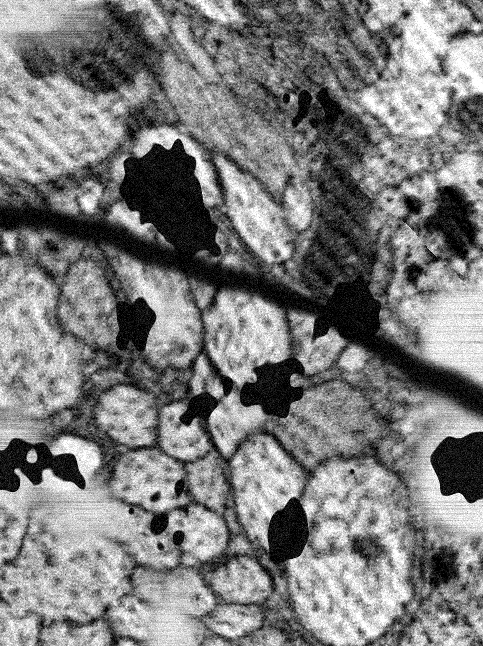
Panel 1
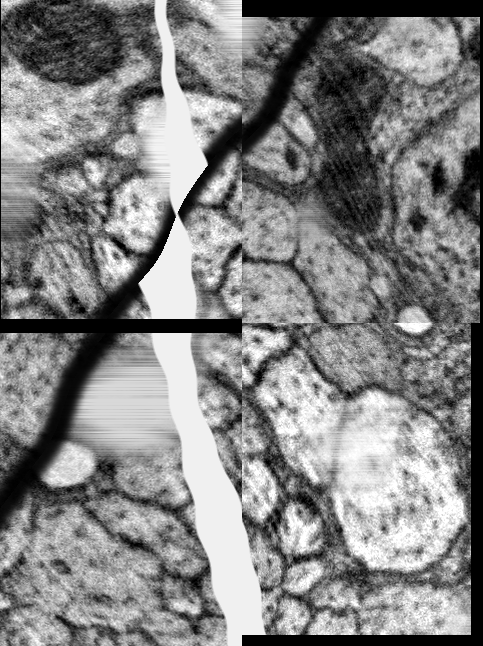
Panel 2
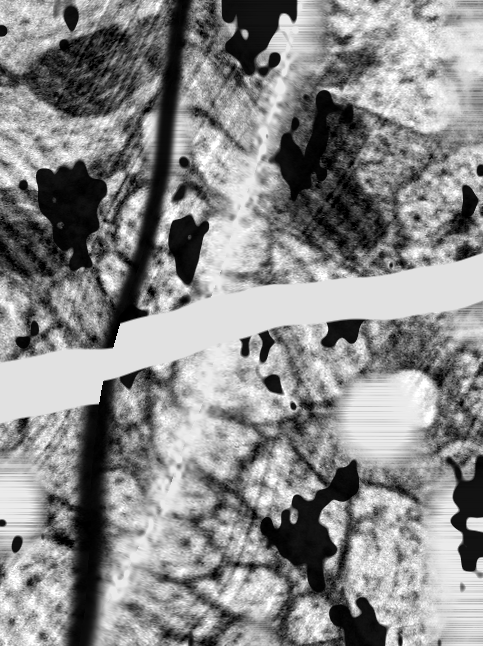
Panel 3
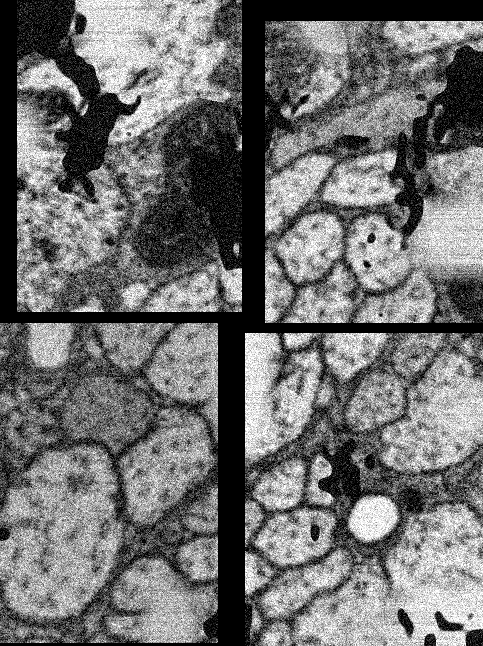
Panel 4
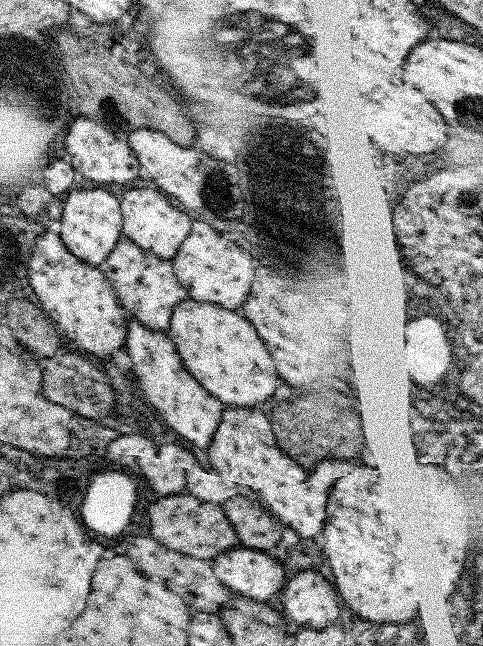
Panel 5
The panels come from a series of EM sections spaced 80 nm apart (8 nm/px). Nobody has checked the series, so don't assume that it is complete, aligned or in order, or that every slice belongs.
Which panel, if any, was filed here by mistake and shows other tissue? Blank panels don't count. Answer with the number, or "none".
none

